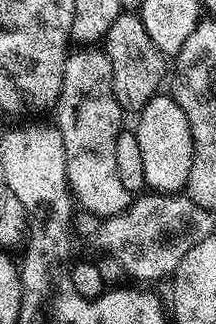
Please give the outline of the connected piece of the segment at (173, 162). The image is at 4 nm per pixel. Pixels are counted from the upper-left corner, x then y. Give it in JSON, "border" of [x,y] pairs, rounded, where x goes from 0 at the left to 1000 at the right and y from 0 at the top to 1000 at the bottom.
{"border":[[[718,293],[634,352],[630,407],[648,441],[648,469],[667,491],[667,552],[708,593],[824,602],[875,574],[889,491],[898,488],[898,432],[801,296]]]}

